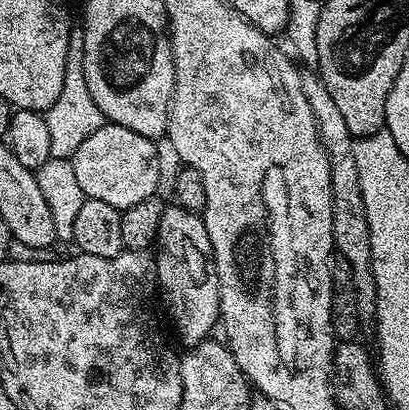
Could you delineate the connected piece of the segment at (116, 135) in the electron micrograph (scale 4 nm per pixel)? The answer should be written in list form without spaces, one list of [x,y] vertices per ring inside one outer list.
[[[104,123],[95,133],[90,134],[72,156],[72,162],[76,169],[76,175],[84,179],[82,191],[87,198],[105,201],[108,205],[118,210],[126,210],[137,202],[153,198],[160,181],[160,161],[158,159],[157,144],[148,138],[140,137],[132,133],[130,129],[123,126],[116,126],[111,123]]]

